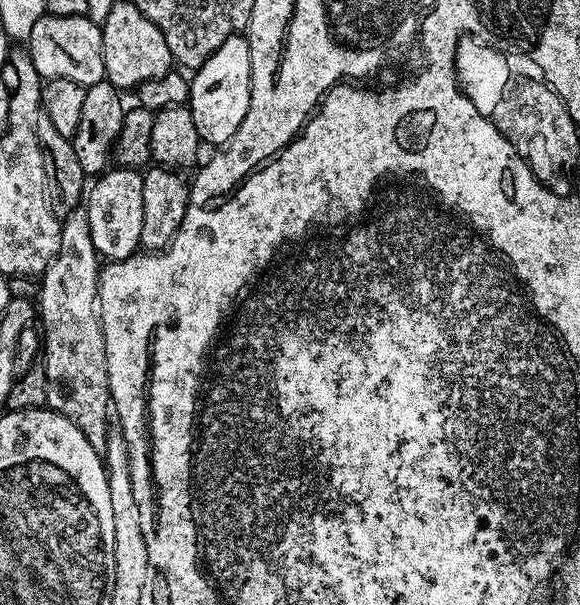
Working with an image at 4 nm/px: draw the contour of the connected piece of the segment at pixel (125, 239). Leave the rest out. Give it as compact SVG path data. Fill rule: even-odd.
M110 168L92 179L83 209L91 224L91 240L102 259L122 262L138 253L143 232L144 179L144 173L137 168Z

